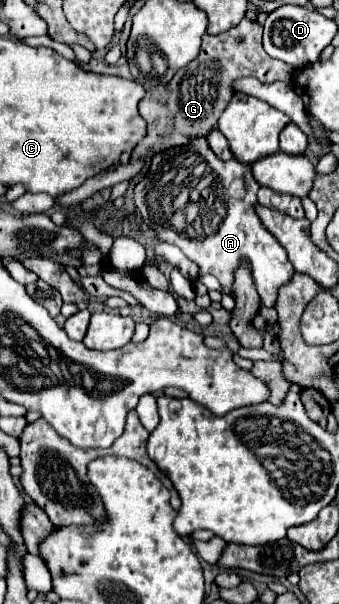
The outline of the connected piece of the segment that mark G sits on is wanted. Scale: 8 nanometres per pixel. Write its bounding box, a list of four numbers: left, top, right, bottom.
[55,19,293,207]

